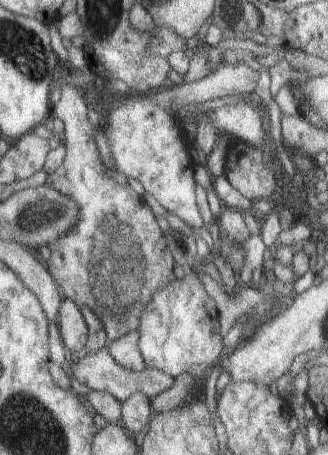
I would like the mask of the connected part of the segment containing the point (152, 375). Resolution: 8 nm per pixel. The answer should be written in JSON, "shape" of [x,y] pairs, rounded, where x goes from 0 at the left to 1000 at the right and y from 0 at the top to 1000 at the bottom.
{"shape":[[[311,765],[305,774],[274,774],[274,778],[250,778],[250,782],[232,782],[226,787],[226,809],[213,818],[238,840],[262,844],[274,857],[287,862],[335,862],[348,866],[354,875],[366,875],[372,884],[390,884],[409,866],[421,862],[445,862],[463,879],[488,875],[488,866],[524,857],[524,848],[537,844],[537,831],[518,826],[512,818],[500,813],[470,813],[470,809],[445,809],[433,818],[415,818],[415,813],[396,813],[384,804],[372,804],[348,778],[335,774],[335,765]]]}

